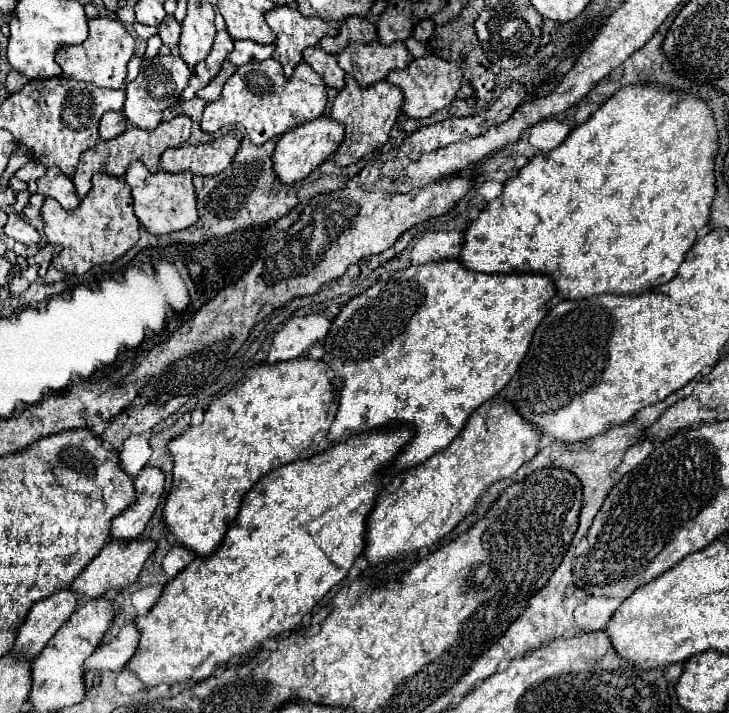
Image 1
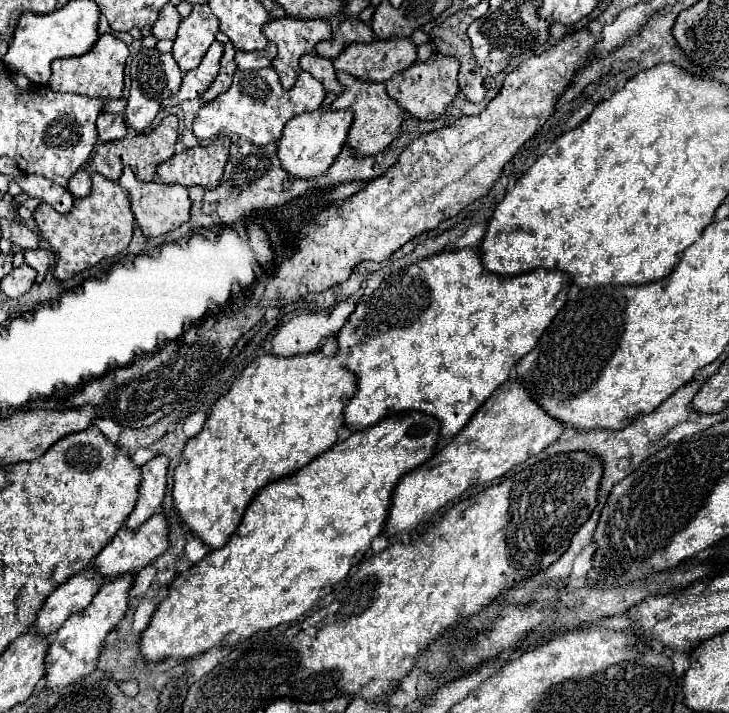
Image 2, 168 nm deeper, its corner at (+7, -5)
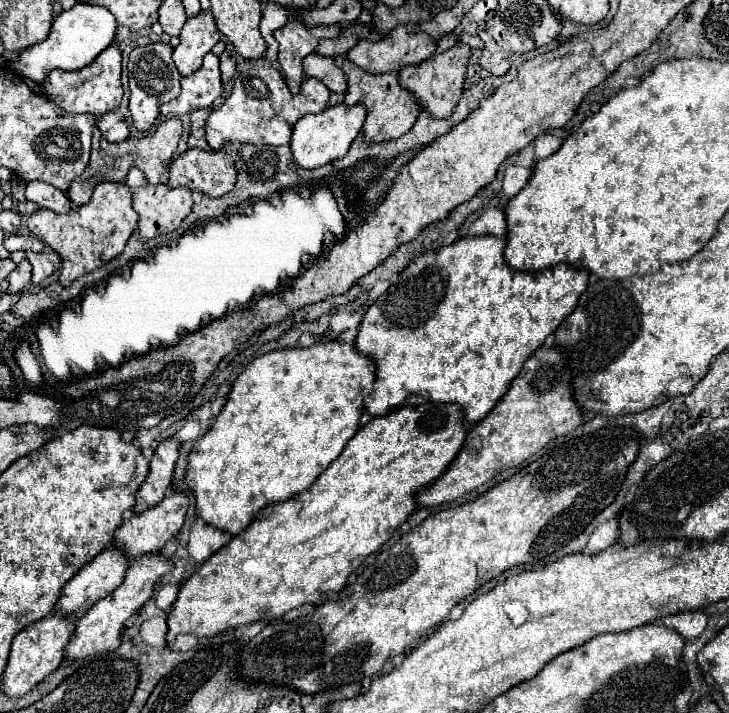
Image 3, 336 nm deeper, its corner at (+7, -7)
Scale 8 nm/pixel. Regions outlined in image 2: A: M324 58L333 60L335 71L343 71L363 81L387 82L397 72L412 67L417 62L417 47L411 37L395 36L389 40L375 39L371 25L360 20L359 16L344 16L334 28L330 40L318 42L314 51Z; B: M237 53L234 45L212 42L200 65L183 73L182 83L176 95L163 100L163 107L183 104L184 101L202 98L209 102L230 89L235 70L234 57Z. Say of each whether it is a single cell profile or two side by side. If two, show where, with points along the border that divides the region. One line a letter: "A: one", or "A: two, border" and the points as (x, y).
A: two, border (374, 39), (368, 42), (353, 42), (332, 59)
B: two, border (223, 43), (217, 74), (201, 96)

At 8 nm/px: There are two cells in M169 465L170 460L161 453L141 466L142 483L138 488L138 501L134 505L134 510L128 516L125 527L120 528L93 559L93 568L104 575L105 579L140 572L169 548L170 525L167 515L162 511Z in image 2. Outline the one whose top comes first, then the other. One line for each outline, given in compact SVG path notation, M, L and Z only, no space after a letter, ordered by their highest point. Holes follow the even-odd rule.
M161 453L141 466L142 483L138 488L138 501L128 516L125 527L128 529L138 528L150 519L152 514L162 510L167 488L166 472L169 465L170 460Z
M162 510L152 514L150 519L138 528L122 527L95 556L93 568L104 575L105 579L120 577L121 574L140 572L142 568L154 562L155 558L161 556L169 548L169 531L169 520Z

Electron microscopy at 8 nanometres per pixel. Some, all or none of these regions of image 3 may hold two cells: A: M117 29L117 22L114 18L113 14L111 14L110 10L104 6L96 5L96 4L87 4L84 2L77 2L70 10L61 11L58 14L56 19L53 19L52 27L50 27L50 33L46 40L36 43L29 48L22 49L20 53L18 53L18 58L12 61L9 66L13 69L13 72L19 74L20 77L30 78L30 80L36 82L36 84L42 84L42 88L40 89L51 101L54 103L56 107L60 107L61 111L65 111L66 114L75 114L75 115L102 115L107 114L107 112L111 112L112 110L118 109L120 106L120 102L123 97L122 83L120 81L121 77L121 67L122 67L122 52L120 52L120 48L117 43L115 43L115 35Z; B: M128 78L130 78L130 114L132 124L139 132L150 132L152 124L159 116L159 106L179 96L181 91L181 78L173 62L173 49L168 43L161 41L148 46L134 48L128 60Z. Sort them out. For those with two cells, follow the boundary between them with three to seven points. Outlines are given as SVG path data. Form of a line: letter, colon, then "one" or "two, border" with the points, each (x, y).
A: two, border (114, 43), (106, 47), (88, 65), (78, 70), (52, 69), (43, 78), (41, 83)
B: one

